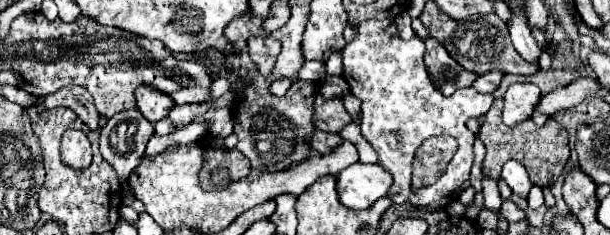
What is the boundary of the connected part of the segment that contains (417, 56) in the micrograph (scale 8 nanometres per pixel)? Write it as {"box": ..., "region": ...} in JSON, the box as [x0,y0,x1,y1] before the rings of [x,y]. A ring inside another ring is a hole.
{"box":[343,22,493,210],"region":[[[363,22],[357,26],[355,40],[343,48],[343,76],[351,86],[351,94],[363,102],[361,134],[375,148],[379,166],[393,176],[387,196],[393,204],[411,202],[413,206],[437,210],[447,208],[459,198],[459,192],[469,186],[475,134],[465,126],[465,122],[485,114],[493,104],[493,96],[481,94],[475,88],[459,88],[459,92],[443,96],[429,80],[423,54],[425,48],[419,38],[409,42],[399,40],[395,22]],[[431,136],[453,136],[459,142],[459,150],[435,184],[411,192],[413,156]]]}

